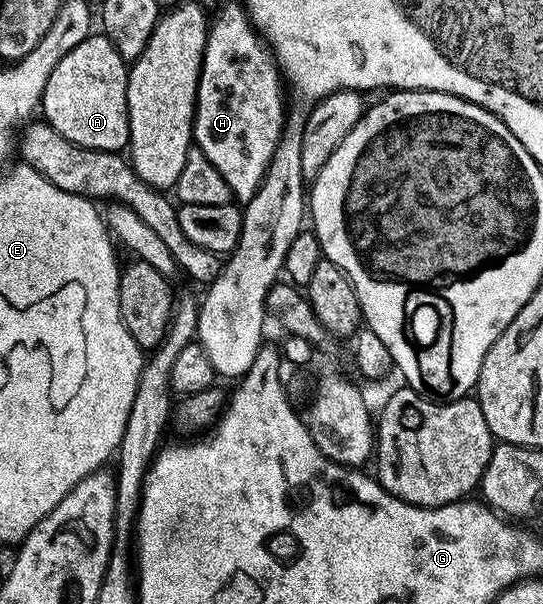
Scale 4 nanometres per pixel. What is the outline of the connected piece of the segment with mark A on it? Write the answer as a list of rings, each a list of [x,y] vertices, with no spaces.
[[[91,33],[71,53],[55,65],[51,77],[41,94],[40,110],[45,111],[44,122],[54,127],[60,135],[67,137],[80,147],[90,147],[100,151],[124,152],[129,145],[129,110],[127,109],[127,85],[129,84],[129,67],[127,60],[115,49],[115,45],[104,34]]]

